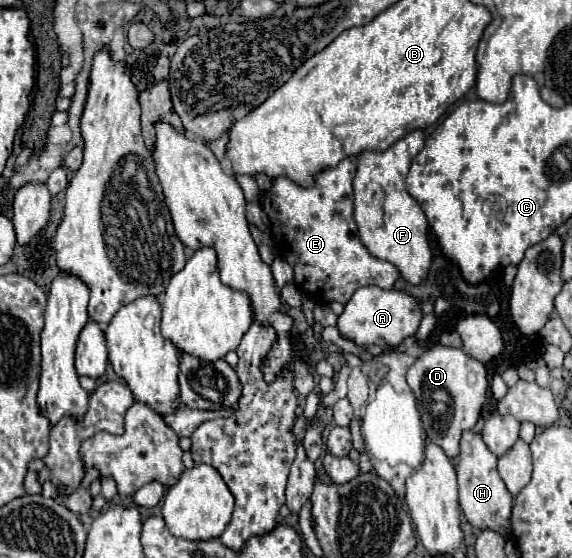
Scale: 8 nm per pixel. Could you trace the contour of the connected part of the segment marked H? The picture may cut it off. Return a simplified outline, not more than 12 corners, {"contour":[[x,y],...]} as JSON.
{"contour":[[467,431],[455,459],[459,505],[477,529],[511,531],[497,457]]}

